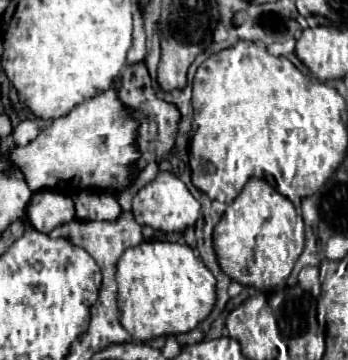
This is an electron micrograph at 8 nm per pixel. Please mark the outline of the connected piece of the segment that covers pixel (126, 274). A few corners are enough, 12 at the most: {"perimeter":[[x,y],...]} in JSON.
{"perimeter":[[187,244],[117,262],[121,324],[143,342],[193,330],[215,276]]}

